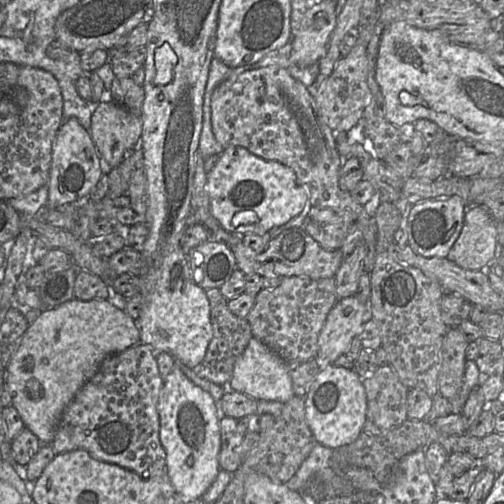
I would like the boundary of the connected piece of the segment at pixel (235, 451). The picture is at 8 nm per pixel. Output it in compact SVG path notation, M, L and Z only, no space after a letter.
M224 415L219 422L219 466L221 470L227 470L232 474L241 464L241 444L244 436L238 431L237 419Z

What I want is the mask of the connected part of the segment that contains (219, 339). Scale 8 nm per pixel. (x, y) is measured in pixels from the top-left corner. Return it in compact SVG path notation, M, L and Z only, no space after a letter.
M209 288L205 291L210 305L213 335L204 359L192 369L199 377L225 387L226 391L233 375L235 362L247 347L253 334L247 319L239 318L229 310L228 300L221 294L219 288Z

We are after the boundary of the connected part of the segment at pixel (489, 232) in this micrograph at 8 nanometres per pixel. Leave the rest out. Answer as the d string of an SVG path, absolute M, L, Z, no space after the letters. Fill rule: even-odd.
M480 205L468 207L461 233L453 244L448 259L467 270L486 270L486 266L496 259L498 253L496 220Z

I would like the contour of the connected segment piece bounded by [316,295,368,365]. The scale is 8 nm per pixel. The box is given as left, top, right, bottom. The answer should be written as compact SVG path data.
M355 296L338 300L327 315L323 328L318 337L318 354L323 365L333 363L338 357L346 354L351 342L363 330L365 317L368 315L368 304L363 304Z

